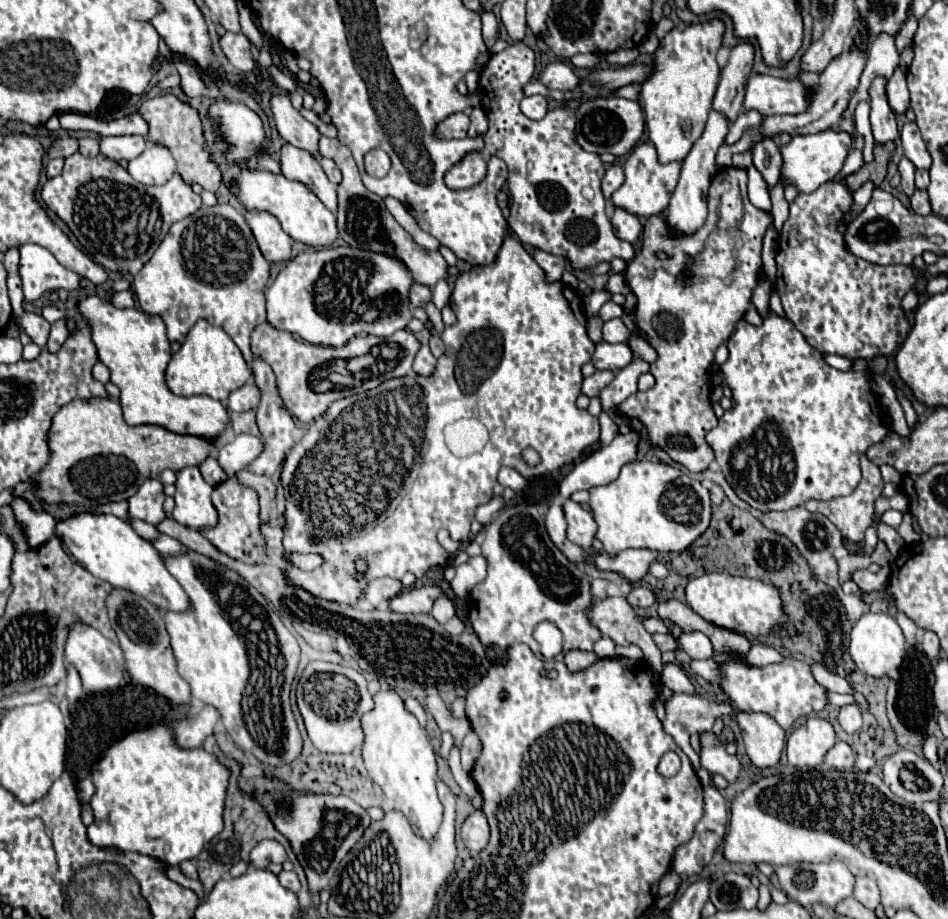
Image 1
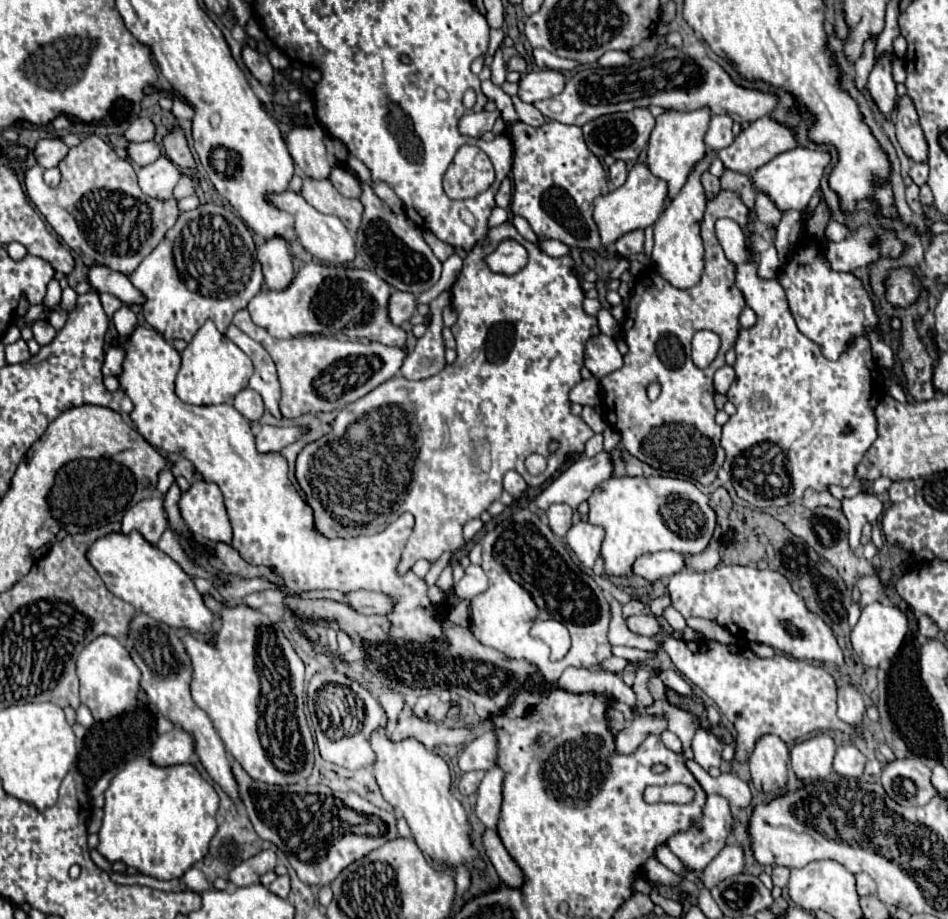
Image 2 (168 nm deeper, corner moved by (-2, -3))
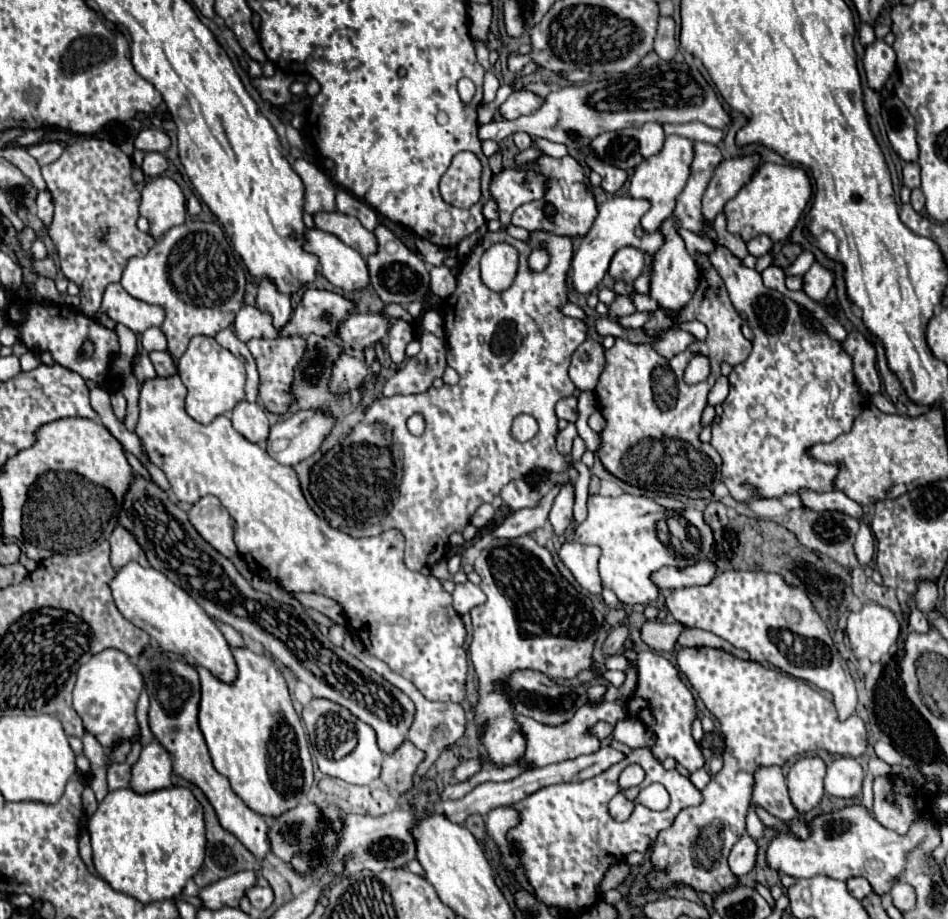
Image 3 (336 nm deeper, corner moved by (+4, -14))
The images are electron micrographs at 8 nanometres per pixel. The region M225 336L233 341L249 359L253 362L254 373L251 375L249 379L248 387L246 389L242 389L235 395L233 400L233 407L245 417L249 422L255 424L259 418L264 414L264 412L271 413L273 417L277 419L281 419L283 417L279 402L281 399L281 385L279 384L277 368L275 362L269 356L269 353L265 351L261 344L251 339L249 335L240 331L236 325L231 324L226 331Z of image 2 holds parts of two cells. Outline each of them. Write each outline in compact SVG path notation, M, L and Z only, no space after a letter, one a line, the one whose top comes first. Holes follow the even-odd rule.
M231 324L224 334L253 362L254 373L249 379L248 387L261 395L266 412L281 419L283 417L279 407L281 385L275 362L269 353L261 344L240 331L236 325Z
M249 387L235 395L233 407L253 424L266 412L261 395Z

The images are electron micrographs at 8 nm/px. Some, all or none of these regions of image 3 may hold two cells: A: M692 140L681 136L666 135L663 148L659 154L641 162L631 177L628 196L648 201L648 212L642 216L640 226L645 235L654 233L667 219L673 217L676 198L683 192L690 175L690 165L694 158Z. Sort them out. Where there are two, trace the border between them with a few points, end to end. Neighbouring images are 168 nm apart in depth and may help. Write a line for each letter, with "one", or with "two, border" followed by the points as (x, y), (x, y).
A: one

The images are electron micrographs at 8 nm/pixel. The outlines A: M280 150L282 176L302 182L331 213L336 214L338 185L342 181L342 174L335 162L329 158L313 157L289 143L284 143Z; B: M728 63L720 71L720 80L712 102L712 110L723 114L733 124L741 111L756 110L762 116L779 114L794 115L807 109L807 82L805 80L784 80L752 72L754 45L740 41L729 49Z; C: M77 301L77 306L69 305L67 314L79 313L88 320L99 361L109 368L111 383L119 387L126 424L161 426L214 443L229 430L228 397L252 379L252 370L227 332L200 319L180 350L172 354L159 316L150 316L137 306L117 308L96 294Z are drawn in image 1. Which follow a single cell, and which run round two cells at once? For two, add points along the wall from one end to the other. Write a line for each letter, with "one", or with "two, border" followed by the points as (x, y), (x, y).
A: two, border (318, 158), (317, 161), (326, 177), (338, 184)
B: two, border (752, 72), (745, 81), (742, 100), (743, 109)
C: two, border (172, 354), (165, 369), (165, 383), (174, 393), (184, 396), (206, 394), (226, 404)

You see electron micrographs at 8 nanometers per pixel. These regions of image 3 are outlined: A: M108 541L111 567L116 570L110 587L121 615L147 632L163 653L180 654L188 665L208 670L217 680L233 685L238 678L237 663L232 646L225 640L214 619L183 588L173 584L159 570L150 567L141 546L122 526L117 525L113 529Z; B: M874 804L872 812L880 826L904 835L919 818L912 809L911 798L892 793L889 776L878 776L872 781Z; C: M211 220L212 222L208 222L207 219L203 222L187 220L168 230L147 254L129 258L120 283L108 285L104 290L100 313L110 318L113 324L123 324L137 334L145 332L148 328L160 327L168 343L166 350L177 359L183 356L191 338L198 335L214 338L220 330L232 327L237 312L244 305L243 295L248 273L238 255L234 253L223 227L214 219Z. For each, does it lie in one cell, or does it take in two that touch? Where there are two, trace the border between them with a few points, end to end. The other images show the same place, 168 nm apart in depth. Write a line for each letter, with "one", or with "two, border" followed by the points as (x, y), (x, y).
A: two, border (149, 567), (140, 565), (136, 561), (129, 561), (116, 571)
B: one
C: two, border (120, 283), (129, 294), (148, 303), (159, 305), (164, 310), (164, 320), (160, 327)

